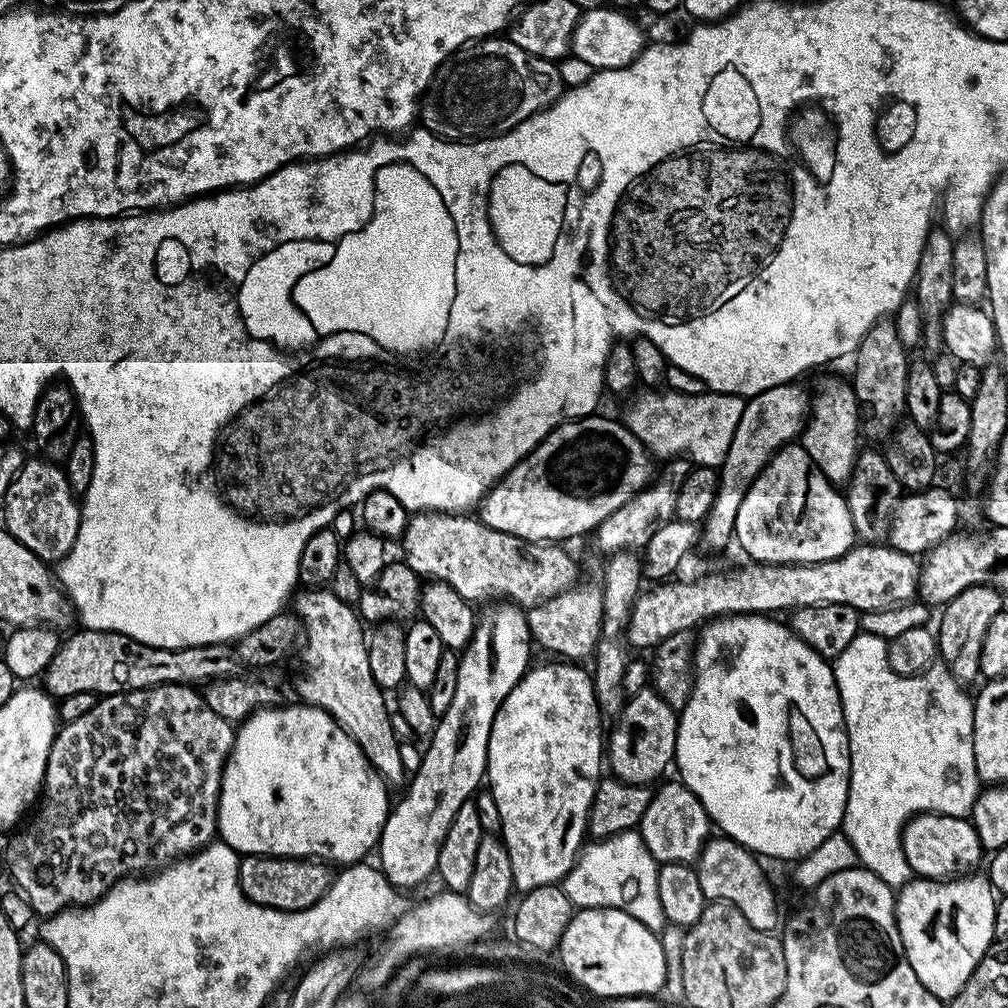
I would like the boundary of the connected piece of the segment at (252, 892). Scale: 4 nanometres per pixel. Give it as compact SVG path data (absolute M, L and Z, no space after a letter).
M244 856L238 866L238 886L242 894L258 906L283 912L297 912L314 906L314 902L328 892L333 879L333 869L315 858Z

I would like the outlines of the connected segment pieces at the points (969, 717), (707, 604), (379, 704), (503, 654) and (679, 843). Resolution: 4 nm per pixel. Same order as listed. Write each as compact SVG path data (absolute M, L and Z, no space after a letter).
M861 630L856 633L855 638L850 642L850 646L846 646L846 650L842 650L842 654L835 657L834 671L836 673L836 685L838 686L838 694L842 702L842 710L844 711L844 728L848 731L848 801L846 802L846 810L844 811L844 822L842 832L848 835L848 839L841 833L831 835L821 846L816 847L810 855L803 856L794 865L794 880L805 890L811 890L821 884L830 874L840 873L844 869L855 867L854 851L859 863L867 870L873 872L878 878L882 878L882 882L886 882L888 887L893 890L899 890L908 883L913 875L910 866L906 862L906 854L902 852L902 838L904 837L904 826L916 815L917 812L941 812L944 816L962 816L967 817L971 813L977 796L982 791L982 782L976 773L974 766L974 742L972 735L974 734L974 710L972 709L974 700L971 695L967 696L965 685L956 681L943 663L937 662L932 667L927 668L925 672L919 676L899 676L894 674L894 670L890 670L888 665L887 647L880 646L876 648L876 636L867 630Z
M867 542L861 543L859 546L853 546L846 554L842 554L833 560L826 562L818 562L817 564L761 564L759 562L748 562L745 568L736 568L733 572L716 572L710 576L700 576L697 580L680 580L681 578L673 579L671 582L660 582L655 585L653 592L647 590L641 591L633 602L632 612L629 614L629 624L627 629L626 640L634 649L648 648L647 650L655 649L656 645L660 644L666 638L670 638L670 634L678 634L679 632L692 632L699 629L701 626L708 623L709 620L714 620L722 616L735 616L737 614L780 614L776 612L791 613L793 610L802 606L818 606L819 604L849 604L854 606L857 612L867 614L867 612L880 612L883 608L892 608L895 604L904 604L911 596L915 597L918 592L920 583L920 564L917 557L894 550L891 546L885 546L883 543L870 544Z
M327 587L304 588L295 593L294 604L295 600L294 611L304 623L304 643L302 645L304 673L300 676L299 699L303 703L313 704L315 708L329 712L342 726L342 730L346 730L346 734L350 734L350 738L354 738L354 742L358 742L362 754L366 754L366 758L372 763L374 770L385 784L395 786L395 784L401 783L400 785L403 785L406 773L402 766L402 754L400 753L402 740L401 737L396 737L396 728L388 721L390 704L389 701L388 704L384 701L386 692L380 688L370 672L366 630L364 634L365 625L358 615L357 609L351 604L342 602L342 598L338 598Z
M496 602L488 613L481 615L472 632L472 641L459 653L457 666L457 685L454 698L446 712L438 717L434 734L423 749L422 766L411 773L407 781L408 793L400 801L391 805L384 829L380 835L378 867L390 883L398 890L412 888L423 880L433 879L438 866L438 850L442 850L442 842L446 842L446 834L459 808L475 797L478 789L485 783L488 771L488 743L490 730L494 726L494 718L510 690L518 686L518 682L530 667L528 655L533 645L528 634L528 617L517 605L511 602Z
M673 778L669 784L663 784L653 791L650 806L646 806L646 814L642 814L640 837L657 865L692 864L699 860L700 852L710 839L708 815L702 802L698 802L696 795L679 779Z

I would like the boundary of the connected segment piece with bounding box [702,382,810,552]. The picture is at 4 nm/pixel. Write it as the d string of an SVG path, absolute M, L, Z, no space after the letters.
M799 383L779 384L770 390L760 392L745 403L738 430L726 458L720 463L718 490L708 515L702 521L702 544L712 552L720 552L734 540L738 506L750 490L750 486L760 476L760 471L772 461L774 453L793 443L803 433L804 425L810 416L810 396L800 389Z

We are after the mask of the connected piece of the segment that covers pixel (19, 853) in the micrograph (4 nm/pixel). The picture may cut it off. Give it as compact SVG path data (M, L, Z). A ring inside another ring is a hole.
M163 684L113 696L101 696L93 708L86 710L86 714L82 714L82 718L67 721L57 731L54 742L50 746L44 787L38 800L38 807L35 809L36 817L33 818L32 824L25 823L15 833L17 836L8 844L8 872L12 875L13 882L17 884L13 885L28 897L33 913L37 917L47 918L57 916L68 908L91 906L101 900L121 880L155 873L159 869L167 868L177 858L191 856L213 843L217 835L216 815L220 801L220 783L228 756L232 752L233 739L233 725L228 724L226 718L218 718L218 714L214 714L214 710L206 706L203 695L195 687L187 684ZM191 816L192 828L180 828L180 823L190 819Z

